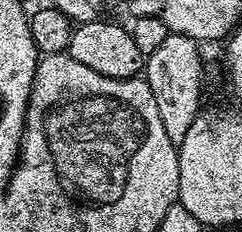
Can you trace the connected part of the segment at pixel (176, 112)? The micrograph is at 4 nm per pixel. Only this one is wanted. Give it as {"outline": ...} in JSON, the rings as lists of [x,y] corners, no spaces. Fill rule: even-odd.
{"outline":[[[176,32],[170,33],[158,50],[153,50],[145,58],[145,79],[149,90],[153,90],[153,99],[157,102],[157,111],[165,125],[165,134],[176,146],[180,145],[189,126],[201,111],[199,99],[203,96],[203,60],[199,57],[200,45],[196,41]]]}

